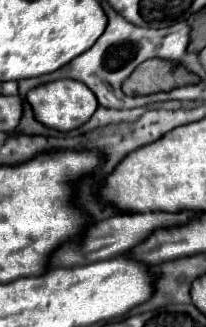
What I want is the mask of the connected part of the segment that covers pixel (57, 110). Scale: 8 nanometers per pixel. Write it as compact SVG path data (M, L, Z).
M54 80L54 82L42 84L34 90L30 90L26 98L34 108L34 116L38 122L42 122L48 128L62 130L62 132L68 132L68 130L82 126L84 122L90 120L90 116L98 108L98 100L96 100L94 92L78 80Z

